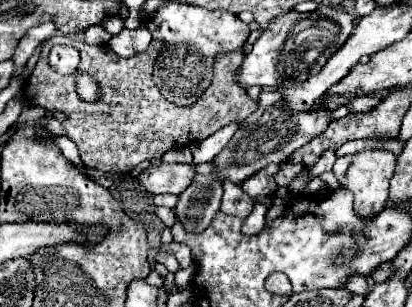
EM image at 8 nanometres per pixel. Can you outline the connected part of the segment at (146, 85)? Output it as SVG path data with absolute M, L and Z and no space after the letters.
M53 36L41 44L41 54L35 64L35 70L25 82L25 96L29 102L43 106L47 112L55 110L67 112L67 120L63 122L63 126L67 130L67 136L77 144L81 160L87 168L127 174L144 160L160 158L171 148L181 148L181 146L191 146L193 142L201 142L207 136L215 134L219 128L227 126L229 122L243 122L259 107L259 102L254 101L233 80L233 74L243 62L241 50L219 56L215 62L215 74L211 86L193 106L181 108L161 98L161 92L157 90L151 78L153 64L161 50L161 42L153 40L145 52L125 60L113 54L109 46L89 46L83 40L65 36L65 44L77 48L81 54L81 62L75 74L93 76L103 90L103 98L93 104L87 104L77 96L75 74L61 76L49 66L47 56L51 46L55 44L61 44L61 36Z

